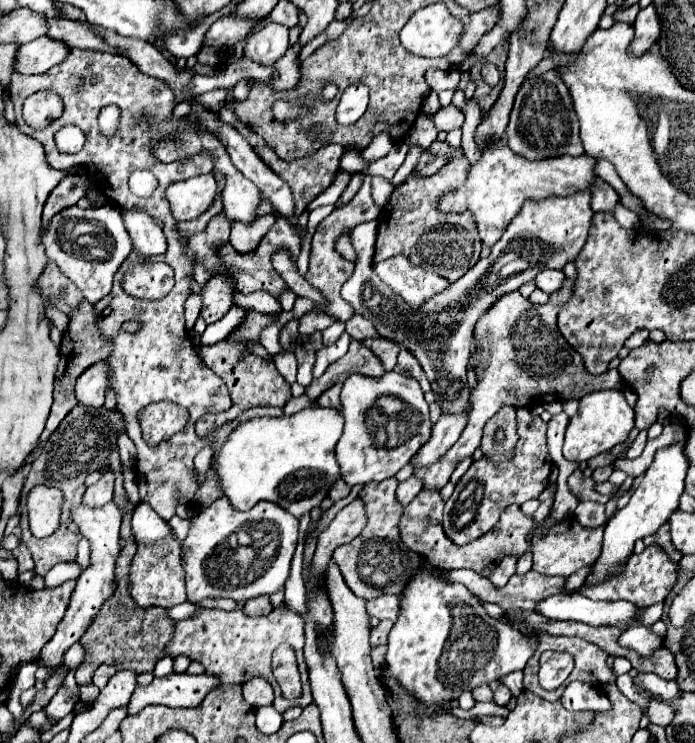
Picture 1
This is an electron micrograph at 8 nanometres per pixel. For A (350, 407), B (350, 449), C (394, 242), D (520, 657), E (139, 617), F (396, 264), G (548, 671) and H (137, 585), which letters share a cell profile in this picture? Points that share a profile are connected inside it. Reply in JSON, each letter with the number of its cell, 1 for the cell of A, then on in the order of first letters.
{"A":1,"B":1,"C":2,"D":3,"E":4,"F":5,"G":6,"H":7}

